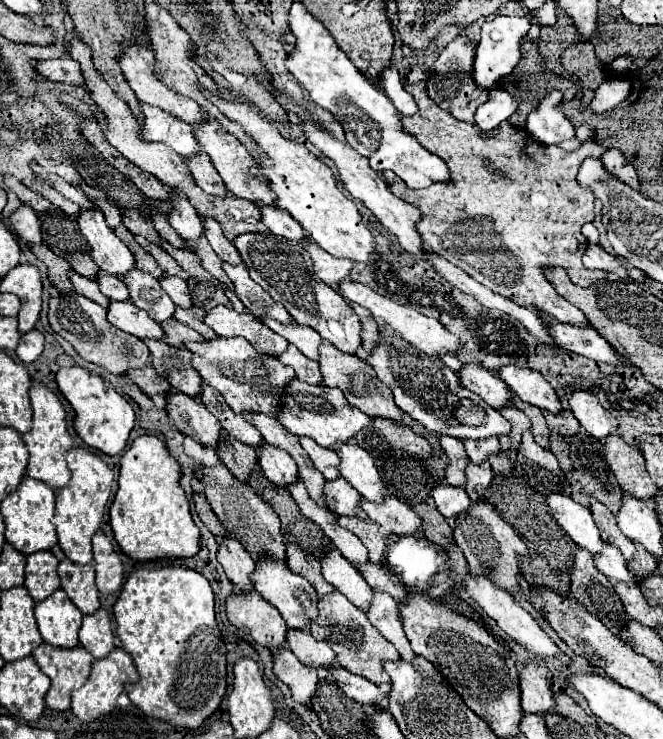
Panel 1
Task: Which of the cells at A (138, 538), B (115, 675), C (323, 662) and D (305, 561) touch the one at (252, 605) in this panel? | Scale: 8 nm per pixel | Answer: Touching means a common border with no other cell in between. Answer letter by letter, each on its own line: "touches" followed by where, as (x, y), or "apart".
A: apart
B: apart
C: touches (286, 637)
D: apart

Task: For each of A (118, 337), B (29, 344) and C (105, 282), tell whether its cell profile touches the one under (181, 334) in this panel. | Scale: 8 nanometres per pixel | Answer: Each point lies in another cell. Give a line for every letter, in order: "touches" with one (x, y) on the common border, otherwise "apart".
A: apart
B: apart
C: apart

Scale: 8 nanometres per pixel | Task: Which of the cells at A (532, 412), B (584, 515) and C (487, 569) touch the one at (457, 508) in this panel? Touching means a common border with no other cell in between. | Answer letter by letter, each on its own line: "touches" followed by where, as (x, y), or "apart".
A: apart
B: apart
C: touches (463, 512)

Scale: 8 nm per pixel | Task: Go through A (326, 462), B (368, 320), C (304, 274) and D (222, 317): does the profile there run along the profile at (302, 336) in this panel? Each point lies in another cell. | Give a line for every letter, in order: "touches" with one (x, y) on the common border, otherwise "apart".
A: apart
B: apart
C: touches (310, 328)
D: touches (274, 331)

